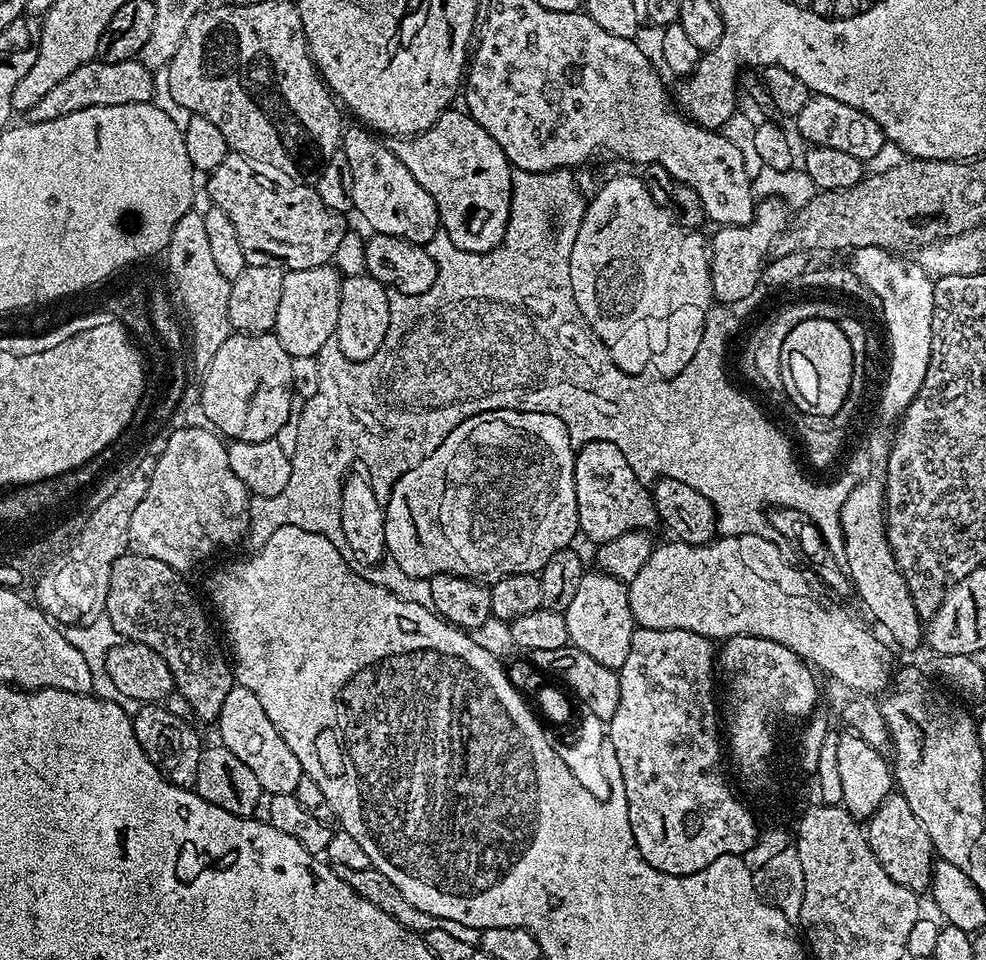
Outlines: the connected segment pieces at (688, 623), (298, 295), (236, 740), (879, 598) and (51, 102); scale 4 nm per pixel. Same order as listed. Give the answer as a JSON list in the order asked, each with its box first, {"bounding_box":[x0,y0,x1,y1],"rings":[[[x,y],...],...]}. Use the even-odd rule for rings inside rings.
[{"bounding_box":[627,534,894,694],"rings":[[[742,534],[741,537],[720,536],[708,544],[683,544],[678,539],[673,539],[672,544],[657,543],[652,549],[650,558],[646,558],[646,564],[638,574],[634,574],[632,580],[627,581],[628,597],[630,598],[630,610],[632,617],[637,625],[642,628],[657,628],[658,630],[690,630],[694,634],[702,634],[713,642],[723,642],[734,636],[757,636],[766,638],[770,642],[778,642],[794,654],[798,654],[805,664],[813,669],[825,672],[825,677],[846,682],[846,686],[854,686],[854,690],[866,692],[869,694],[883,693],[889,687],[890,681],[894,676],[894,667],[892,668],[892,656],[888,653],[889,645],[883,639],[879,640],[870,629],[864,628],[864,624],[856,616],[851,616],[836,599],[830,595],[829,589],[820,583],[819,579],[813,578],[807,571],[799,572],[790,561],[784,557],[784,552],[775,544],[775,539],[768,536],[759,536],[758,534]]]},{"bounding_box":[274,264,342,357],"rings":[[[323,264],[310,270],[285,271],[274,335],[280,339],[289,356],[315,357],[318,350],[335,337],[342,276],[334,269],[332,264]]]},{"bounding_box":[218,687,305,796],"rings":[[[232,687],[230,694],[226,694],[226,702],[222,702],[218,727],[219,743],[226,750],[230,750],[230,754],[235,754],[241,762],[246,762],[246,766],[250,766],[263,791],[272,796],[295,793],[298,782],[305,776],[304,771],[298,758],[294,758],[290,751],[290,746],[282,742],[282,734],[274,730],[274,722],[270,722],[266,710],[262,710],[262,702],[258,702],[254,690]]]},{"bounding_box":[840,475,922,648],"rings":[[[879,475],[868,476],[864,481],[853,483],[850,494],[842,506],[840,515],[842,530],[844,531],[844,550],[842,564],[846,569],[851,587],[856,588],[864,608],[888,631],[887,639],[900,648],[916,648],[922,644],[922,621],[916,613],[914,602],[910,598],[910,590],[906,586],[904,576],[898,570],[892,547],[888,541],[886,521],[884,519],[884,482]]]},{"bounding_box":[26,58,154,123],"rings":[[[139,58],[126,62],[91,60],[78,66],[78,70],[62,78],[62,82],[56,83],[42,99],[34,102],[34,106],[30,106],[26,113],[27,123],[54,122],[54,118],[66,118],[66,114],[74,114],[90,106],[147,104],[154,94],[152,73]]]}]

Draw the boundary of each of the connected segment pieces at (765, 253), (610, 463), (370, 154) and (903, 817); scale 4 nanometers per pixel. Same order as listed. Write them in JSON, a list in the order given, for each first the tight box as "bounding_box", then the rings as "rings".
[{"bounding_box":[709,198,790,306],"rings":[[[763,198],[757,205],[750,223],[742,227],[723,225],[709,241],[712,295],[724,306],[742,304],[756,288],[759,289],[763,267],[778,237],[790,221],[786,204],[777,198]]]},{"bounding_box":[574,442,657,542],"rings":[[[590,442],[579,445],[574,466],[574,482],[576,483],[576,501],[578,502],[578,522],[580,532],[588,535],[595,542],[603,542],[610,538],[618,538],[618,534],[652,530],[657,527],[656,504],[652,501],[649,485],[640,480],[630,470],[630,462],[622,458],[622,450],[614,446],[614,442]]]},{"bounding_box":[342,126,441,245],"rings":[[[363,126],[355,127],[345,127],[342,132],[342,150],[346,154],[346,162],[350,162],[352,207],[355,215],[360,215],[372,227],[373,233],[381,232],[415,244],[428,245],[434,238],[434,234],[441,231],[440,215],[434,198],[430,194],[426,194],[426,190],[422,190],[422,186],[418,186],[418,178],[414,178],[414,174],[410,174],[410,170],[406,170],[406,166],[402,166],[402,162],[398,162],[391,147],[383,139],[377,138]]]},{"bounding_box":[866,791,934,894],"rings":[[[892,791],[884,799],[882,806],[878,806],[878,810],[867,817],[866,835],[874,858],[878,858],[878,866],[882,866],[882,870],[886,870],[886,874],[890,874],[890,878],[894,878],[898,886],[906,886],[917,894],[929,887],[930,865],[934,860],[930,834],[926,834],[922,822],[914,818],[914,810],[910,810],[910,805],[901,792]]]}]

